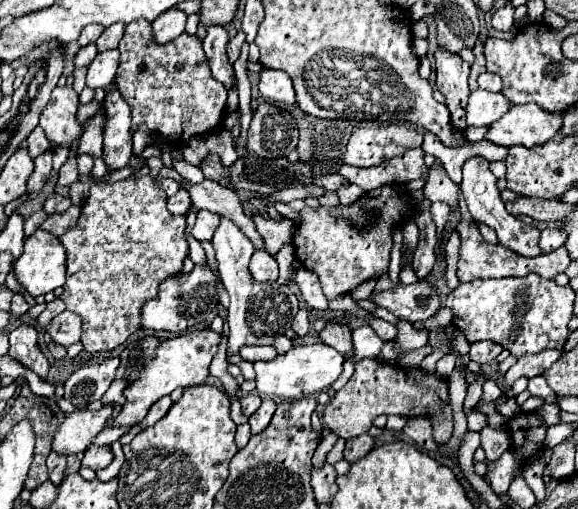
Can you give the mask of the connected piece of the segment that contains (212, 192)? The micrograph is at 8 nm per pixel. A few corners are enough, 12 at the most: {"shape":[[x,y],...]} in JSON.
{"shape":[[204,180],[182,183],[196,209],[232,219],[256,249],[264,247],[252,217],[244,215],[236,191]]}

